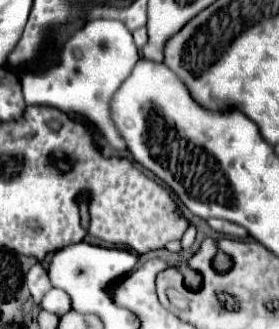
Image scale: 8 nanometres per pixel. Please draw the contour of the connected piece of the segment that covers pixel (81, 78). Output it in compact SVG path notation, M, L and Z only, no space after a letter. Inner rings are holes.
M110 18L92 20L64 42L60 50L60 62L56 66L52 66L44 74L22 76L20 82L24 100L32 106L54 106L64 114L86 118L106 138L112 150L124 152L126 146L110 120L108 102L118 86L128 78L138 58L140 56L132 42L132 34L124 26L124 22Z

